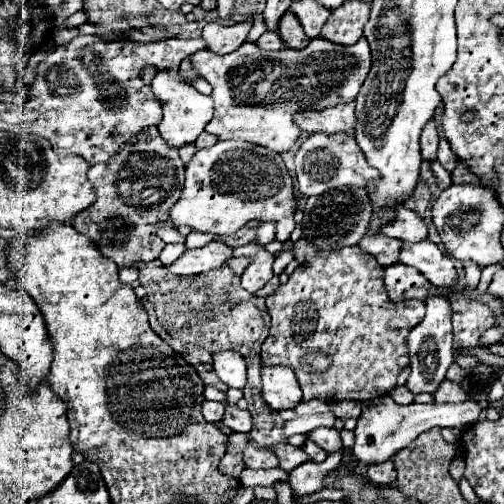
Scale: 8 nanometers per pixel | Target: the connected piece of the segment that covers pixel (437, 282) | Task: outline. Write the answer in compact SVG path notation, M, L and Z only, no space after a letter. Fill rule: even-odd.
M423 239L421 243L403 241L399 261L419 269L435 287L451 287L455 281L453 259L443 255L441 249L429 239Z

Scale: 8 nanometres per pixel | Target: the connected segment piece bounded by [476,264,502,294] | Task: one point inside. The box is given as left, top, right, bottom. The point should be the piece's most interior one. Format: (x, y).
(486, 274)

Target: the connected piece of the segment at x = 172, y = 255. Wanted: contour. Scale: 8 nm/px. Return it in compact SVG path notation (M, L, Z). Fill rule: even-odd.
M165 245L165 249L159 255L159 261L167 267L167 265L175 263L183 253L185 253L185 245Z

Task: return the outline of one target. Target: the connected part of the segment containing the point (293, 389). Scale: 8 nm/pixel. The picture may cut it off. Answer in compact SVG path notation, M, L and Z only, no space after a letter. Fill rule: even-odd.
M261 367L263 399L275 411L291 409L301 401L301 389L291 367Z

